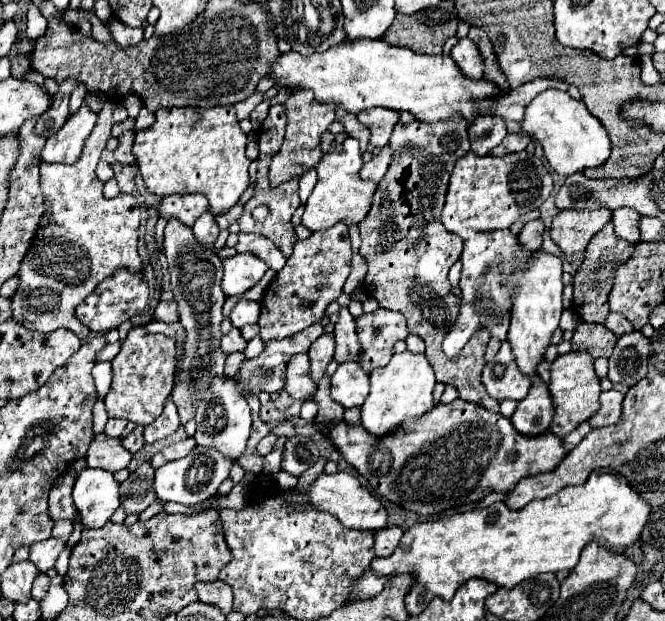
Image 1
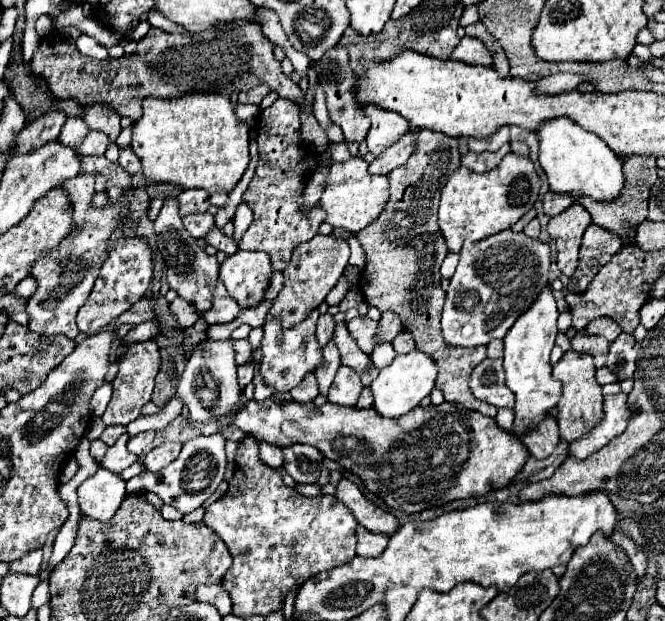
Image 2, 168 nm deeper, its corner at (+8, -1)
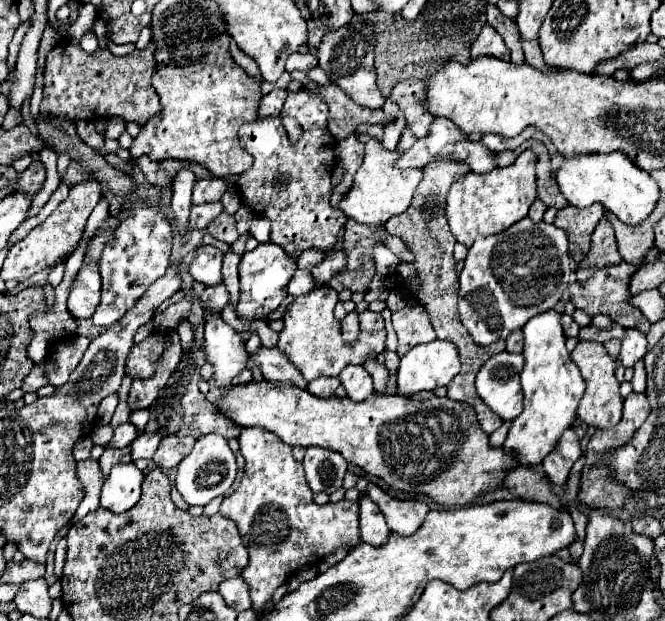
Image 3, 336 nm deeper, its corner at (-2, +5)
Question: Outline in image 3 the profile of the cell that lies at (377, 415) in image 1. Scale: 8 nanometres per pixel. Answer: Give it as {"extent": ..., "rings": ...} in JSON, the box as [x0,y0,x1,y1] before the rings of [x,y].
{"extent":[398,340,460,396],"rings":[[[434,340],[412,348],[398,368],[398,394],[408,396],[422,390],[448,386],[460,372],[460,356],[450,340]]]}

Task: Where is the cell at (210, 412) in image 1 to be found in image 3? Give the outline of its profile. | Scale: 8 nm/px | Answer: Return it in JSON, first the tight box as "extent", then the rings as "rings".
{"extent":[204,308,248,384],"rings":[[[204,308],[206,320],[206,352],[208,362],[214,364],[216,384],[232,384],[232,378],[244,370],[248,358],[240,334],[222,320],[222,314],[216,310]]]}

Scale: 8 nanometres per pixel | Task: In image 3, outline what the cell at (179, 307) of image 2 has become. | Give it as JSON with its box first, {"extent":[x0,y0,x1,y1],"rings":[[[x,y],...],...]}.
{"extent":[200,284,228,310],"rings":[[[224,284],[216,286],[216,288],[206,288],[204,294],[200,296],[200,304],[206,308],[214,308],[214,310],[222,310],[228,304],[228,290],[224,288]]]}

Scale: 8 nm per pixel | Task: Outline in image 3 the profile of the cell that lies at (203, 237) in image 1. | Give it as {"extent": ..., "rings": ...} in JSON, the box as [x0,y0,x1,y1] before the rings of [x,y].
{"extent":[190,202,222,230],"rings":[[[210,202],[210,204],[196,204],[190,208],[190,228],[204,230],[210,220],[214,220],[222,212],[220,202]]]}

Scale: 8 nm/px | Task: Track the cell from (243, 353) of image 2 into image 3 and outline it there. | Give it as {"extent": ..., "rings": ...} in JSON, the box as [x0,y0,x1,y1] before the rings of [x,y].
{"extent":[250,348,308,388],"rings":[[[260,348],[256,356],[250,356],[250,360],[270,382],[292,382],[300,388],[308,386],[308,382],[300,376],[300,370],[296,370],[296,366],[288,358],[284,358],[278,348]]]}

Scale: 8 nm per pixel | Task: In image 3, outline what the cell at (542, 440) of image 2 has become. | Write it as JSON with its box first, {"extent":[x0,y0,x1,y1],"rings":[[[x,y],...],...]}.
{"extent":[542,428,582,486],"rings":[[[568,428],[558,446],[548,454],[548,458],[542,462],[546,476],[556,484],[556,486],[564,486],[568,480],[568,474],[574,466],[574,462],[582,456],[582,448],[580,448],[580,440],[576,436],[576,432],[572,428]]]}

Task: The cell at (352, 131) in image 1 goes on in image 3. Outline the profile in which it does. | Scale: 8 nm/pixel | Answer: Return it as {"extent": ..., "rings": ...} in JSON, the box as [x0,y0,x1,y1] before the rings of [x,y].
{"extent":[318,14,384,108],"rings":[[[354,14],[352,20],[348,22],[348,26],[328,32],[318,46],[320,68],[358,106],[366,106],[366,108],[382,108],[382,104],[384,104],[384,96],[380,94],[378,86],[376,86],[376,70],[374,70],[376,38],[374,38],[374,34],[376,34],[376,30],[372,28],[372,24],[366,22],[362,18],[362,14]]]}

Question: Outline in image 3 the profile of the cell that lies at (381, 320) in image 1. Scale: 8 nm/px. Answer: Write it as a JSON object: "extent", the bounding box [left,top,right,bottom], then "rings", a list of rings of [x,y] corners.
{"extent":[360,310,384,332],"rings":[[[364,310],[360,314],[360,330],[374,332],[374,330],[382,330],[382,328],[384,328],[382,314],[376,314],[376,312],[370,312],[370,310]]]}

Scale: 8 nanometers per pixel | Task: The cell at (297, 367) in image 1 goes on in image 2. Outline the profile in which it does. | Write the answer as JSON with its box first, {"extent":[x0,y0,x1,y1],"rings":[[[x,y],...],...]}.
{"extent":[290,372,318,404],"rings":[[[312,372],[306,374],[306,378],[294,390],[290,390],[290,396],[294,402],[300,402],[300,404],[312,402],[318,396],[318,384],[316,384],[314,374]]]}

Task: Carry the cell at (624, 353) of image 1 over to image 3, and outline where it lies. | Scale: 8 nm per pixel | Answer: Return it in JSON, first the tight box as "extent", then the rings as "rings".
{"extent":[618,330,646,366],"rings":[[[626,330],[624,338],[622,338],[622,350],[618,360],[622,362],[622,366],[634,366],[640,358],[644,358],[646,354],[646,336],[638,330]]]}

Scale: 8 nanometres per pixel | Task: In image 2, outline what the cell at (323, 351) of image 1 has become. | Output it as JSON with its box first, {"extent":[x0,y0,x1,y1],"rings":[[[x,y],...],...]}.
{"extent":[316,314,334,348],"rings":[[[324,314],[318,318],[318,326],[316,326],[316,338],[318,338],[318,344],[324,348],[330,338],[332,338],[332,332],[334,332],[334,320],[330,314]]]}

